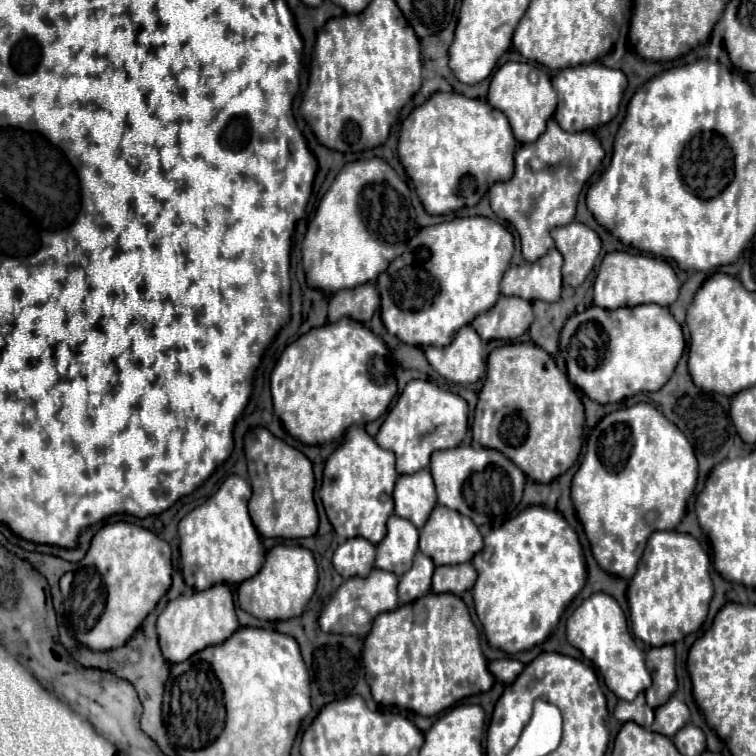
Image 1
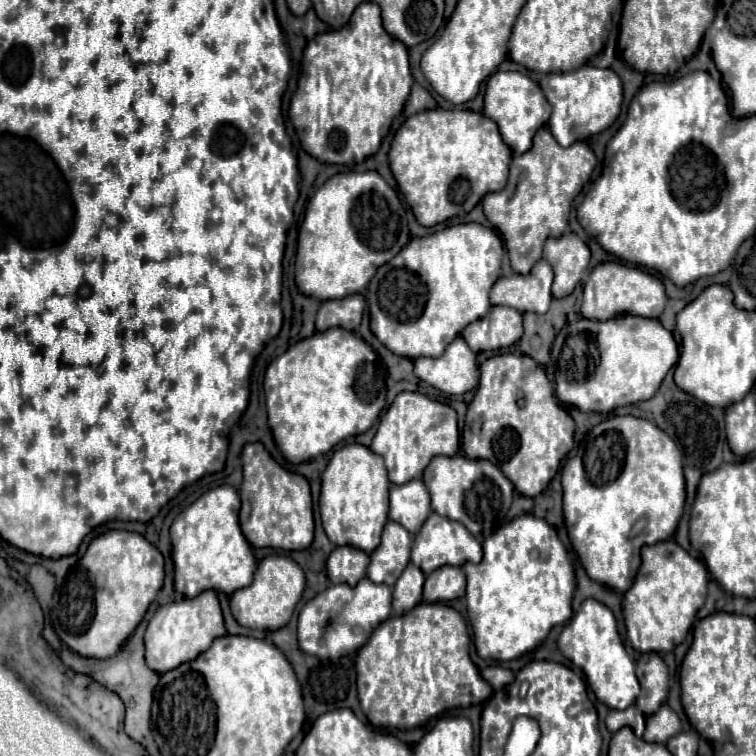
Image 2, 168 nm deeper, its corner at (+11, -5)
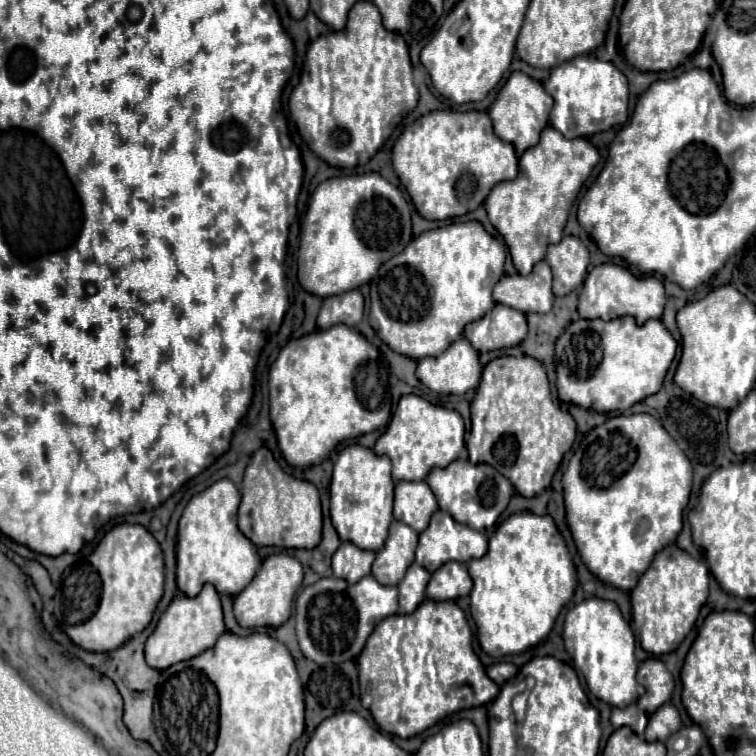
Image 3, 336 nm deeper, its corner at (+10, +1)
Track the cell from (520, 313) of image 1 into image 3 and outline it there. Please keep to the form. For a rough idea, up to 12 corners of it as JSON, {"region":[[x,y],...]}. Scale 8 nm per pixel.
{"region":[[500,303],[464,337],[480,353],[514,347],[526,315]]}

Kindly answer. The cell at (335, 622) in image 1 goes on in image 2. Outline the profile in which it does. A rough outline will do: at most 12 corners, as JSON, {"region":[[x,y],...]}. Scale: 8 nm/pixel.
{"region":[[333,585],[299,613],[299,647],[337,659],[391,615],[389,585]]}

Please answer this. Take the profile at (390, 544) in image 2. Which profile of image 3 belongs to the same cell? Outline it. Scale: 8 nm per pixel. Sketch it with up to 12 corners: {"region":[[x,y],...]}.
{"region":[[394,521],[372,565],[374,579],[398,585],[414,561],[418,535]]}

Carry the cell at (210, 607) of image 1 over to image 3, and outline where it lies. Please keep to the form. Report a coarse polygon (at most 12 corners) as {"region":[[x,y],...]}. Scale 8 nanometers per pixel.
{"region":[[216,589],[174,597],[146,641],[146,663],[168,669],[224,633]]}

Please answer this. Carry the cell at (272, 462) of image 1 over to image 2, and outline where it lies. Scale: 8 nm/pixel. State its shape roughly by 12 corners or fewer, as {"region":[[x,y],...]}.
{"region":[[263,443],[241,453],[241,531],[253,547],[313,541],[311,489]]}

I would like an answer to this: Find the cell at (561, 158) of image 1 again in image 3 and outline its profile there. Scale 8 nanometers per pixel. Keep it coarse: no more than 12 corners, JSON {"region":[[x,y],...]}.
{"region":[[548,125],[484,201],[520,275],[562,239],[600,155]]}

